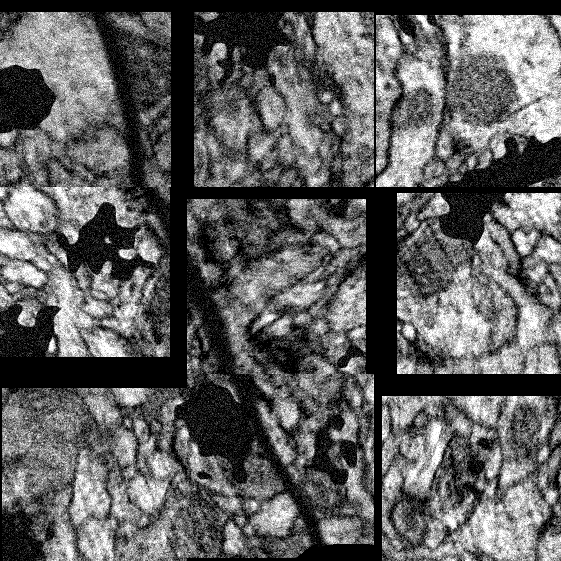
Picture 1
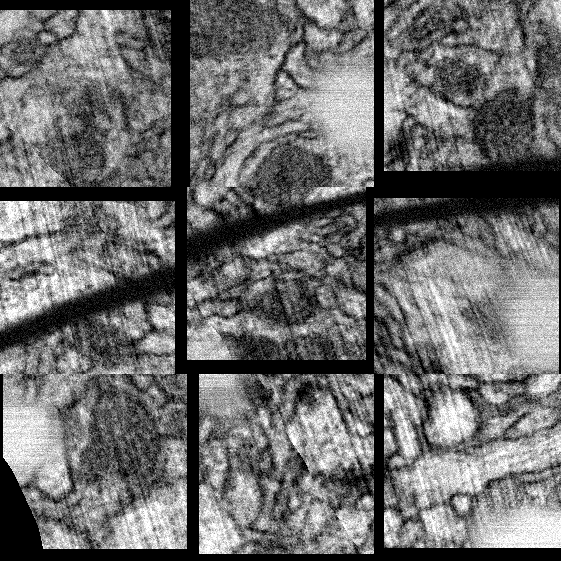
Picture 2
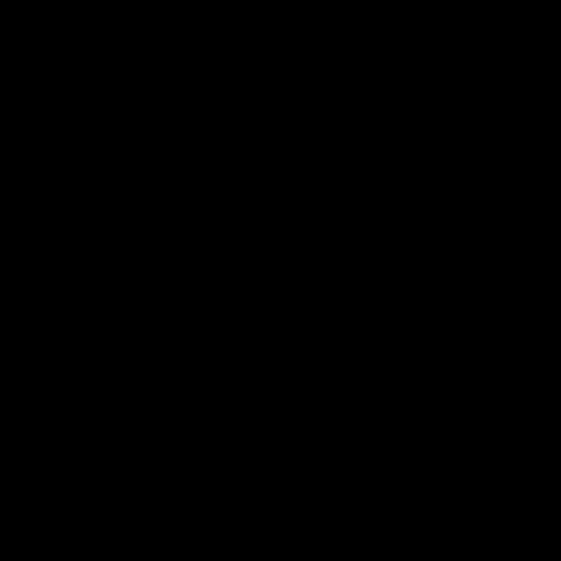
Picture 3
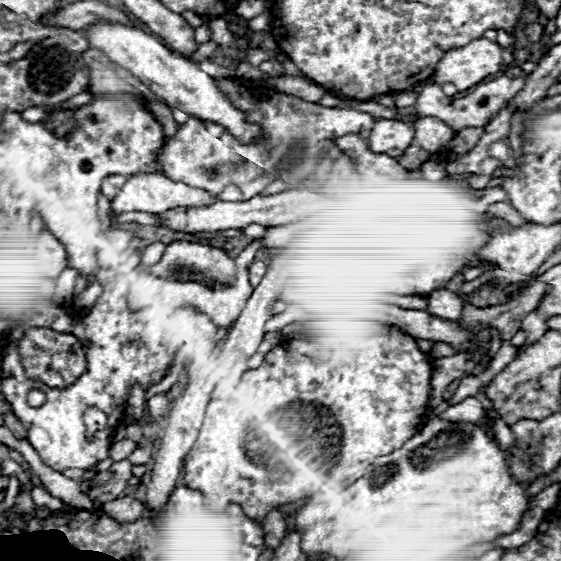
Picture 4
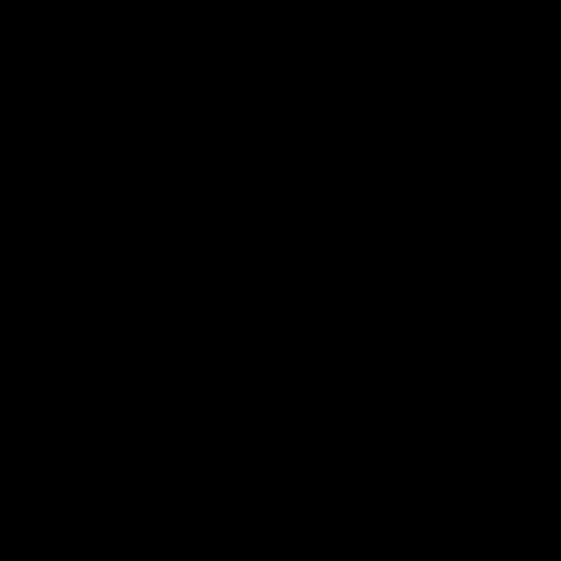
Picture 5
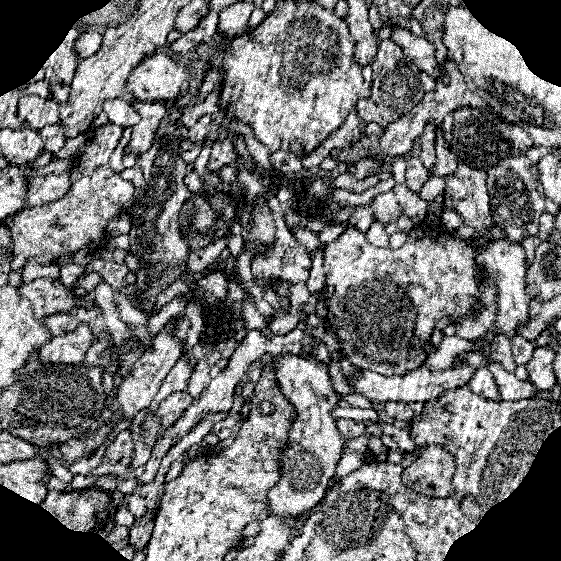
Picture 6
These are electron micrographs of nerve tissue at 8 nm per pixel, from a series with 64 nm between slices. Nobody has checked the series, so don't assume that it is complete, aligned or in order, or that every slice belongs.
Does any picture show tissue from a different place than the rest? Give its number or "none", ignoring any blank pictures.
4

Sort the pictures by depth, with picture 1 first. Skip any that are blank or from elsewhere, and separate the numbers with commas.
1, 6, 2

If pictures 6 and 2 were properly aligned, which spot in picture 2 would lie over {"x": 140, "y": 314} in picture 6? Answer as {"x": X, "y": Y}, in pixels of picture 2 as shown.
{"x": 240, "y": 387}

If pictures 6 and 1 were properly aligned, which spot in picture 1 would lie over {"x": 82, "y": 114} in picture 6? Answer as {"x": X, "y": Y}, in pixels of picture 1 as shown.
{"x": 68, "y": 291}

